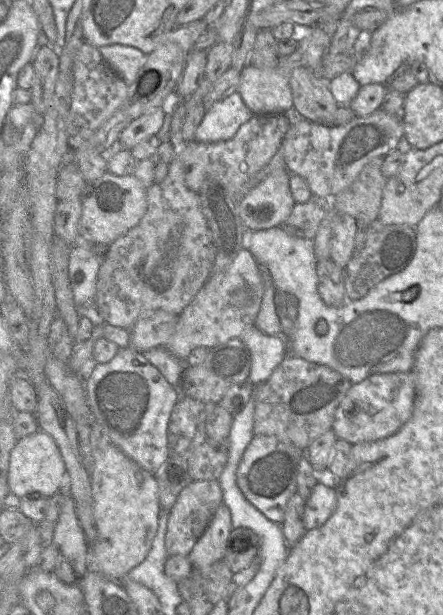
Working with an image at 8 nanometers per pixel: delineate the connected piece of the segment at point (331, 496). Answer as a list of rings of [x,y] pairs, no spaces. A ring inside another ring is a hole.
[[[317,482],[310,497],[305,501],[305,529],[311,530],[322,526],[332,515],[336,505],[336,489]]]

